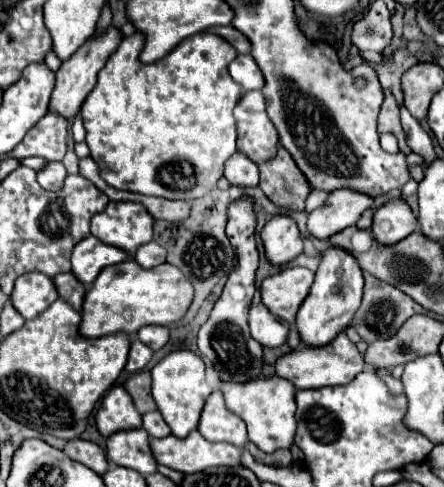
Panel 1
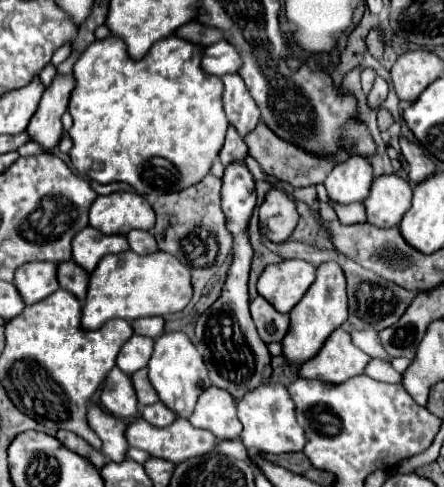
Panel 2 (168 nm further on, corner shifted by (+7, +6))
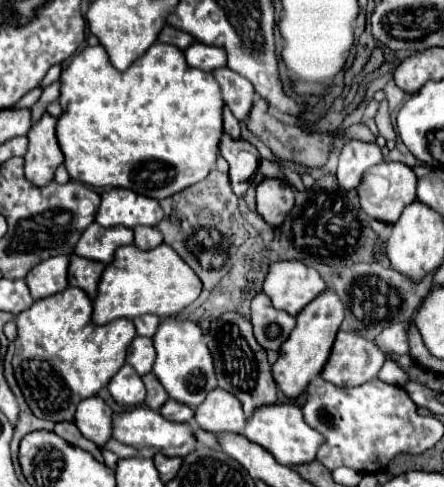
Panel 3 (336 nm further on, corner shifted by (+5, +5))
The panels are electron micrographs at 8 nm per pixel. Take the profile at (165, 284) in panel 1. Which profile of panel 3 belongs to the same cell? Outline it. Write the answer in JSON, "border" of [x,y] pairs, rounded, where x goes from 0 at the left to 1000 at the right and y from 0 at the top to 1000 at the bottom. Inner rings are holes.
{"border":[[[300,501],[268,505],[227,567],[209,620],[209,661],[241,665],[259,653],[300,657],[322,645],[349,645],[358,653],[399,649],[448,608],[448,600],[453,579],[444,563],[403,530],[403,522],[394,522],[394,513],[385,513],[385,505],[363,501],[340,517],[322,517]]]}

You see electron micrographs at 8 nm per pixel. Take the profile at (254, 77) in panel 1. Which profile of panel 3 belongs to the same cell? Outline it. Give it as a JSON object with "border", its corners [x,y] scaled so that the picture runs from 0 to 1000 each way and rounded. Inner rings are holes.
{"border":[[[439,86],[421,103],[412,103],[412,111],[430,140],[448,140],[457,148],[480,148],[489,140],[511,136],[511,107],[493,94],[466,94],[466,90]]]}

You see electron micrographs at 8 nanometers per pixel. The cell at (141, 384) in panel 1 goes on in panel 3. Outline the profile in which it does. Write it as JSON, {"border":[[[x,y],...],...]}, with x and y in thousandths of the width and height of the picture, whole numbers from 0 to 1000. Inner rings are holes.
{"border":[[[336,764],[322,772],[322,784],[327,784],[327,797],[331,797],[331,813],[327,813],[327,830],[340,838],[340,842],[354,842],[358,834],[367,834],[367,825],[376,825],[376,805],[367,801],[363,784]]]}

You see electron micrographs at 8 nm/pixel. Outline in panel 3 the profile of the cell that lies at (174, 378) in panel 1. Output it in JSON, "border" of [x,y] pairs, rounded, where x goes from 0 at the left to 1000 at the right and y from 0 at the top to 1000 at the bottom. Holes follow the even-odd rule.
{"border":[[[367,657],[354,686],[345,690],[354,739],[345,747],[345,768],[358,776],[381,817],[412,825],[430,838],[444,838],[471,801],[489,797],[489,776],[480,760],[480,735],[466,710],[453,698],[453,678],[439,661],[426,657]]]}

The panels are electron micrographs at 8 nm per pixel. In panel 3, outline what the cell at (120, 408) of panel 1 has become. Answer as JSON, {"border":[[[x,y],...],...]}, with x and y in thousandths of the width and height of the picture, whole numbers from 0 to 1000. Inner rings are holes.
{"border":[[[282,747],[245,784],[245,805],[255,821],[277,838],[300,838],[322,830],[327,821],[327,793],[318,784],[318,772]]]}

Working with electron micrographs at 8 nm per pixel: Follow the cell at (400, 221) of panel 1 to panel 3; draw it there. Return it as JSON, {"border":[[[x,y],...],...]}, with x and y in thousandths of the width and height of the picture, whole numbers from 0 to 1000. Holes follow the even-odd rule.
{"border":[[[863,333],[831,349],[827,361],[818,361],[818,374],[809,378],[809,415],[813,427],[845,452],[858,452],[867,460],[890,460],[908,423],[935,411],[935,386],[939,386],[939,361],[930,349],[903,333]]]}

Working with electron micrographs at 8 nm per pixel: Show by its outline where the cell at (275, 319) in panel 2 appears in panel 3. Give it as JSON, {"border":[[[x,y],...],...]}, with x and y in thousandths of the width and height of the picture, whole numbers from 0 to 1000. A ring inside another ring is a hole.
{"border":[[[583,600],[565,620],[565,665],[579,702],[597,719],[628,719],[664,674],[664,653],[646,641],[619,637],[601,604]]]}

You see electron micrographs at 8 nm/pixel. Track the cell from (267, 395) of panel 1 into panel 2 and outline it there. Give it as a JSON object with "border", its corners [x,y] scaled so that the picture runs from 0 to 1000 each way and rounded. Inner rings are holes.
{"border":[[[588,791],[574,803],[561,803],[543,823],[534,823],[534,856],[547,873],[543,906],[561,926],[588,926],[610,934],[669,930],[682,926],[691,897],[678,873],[664,860],[664,832],[637,791]]]}

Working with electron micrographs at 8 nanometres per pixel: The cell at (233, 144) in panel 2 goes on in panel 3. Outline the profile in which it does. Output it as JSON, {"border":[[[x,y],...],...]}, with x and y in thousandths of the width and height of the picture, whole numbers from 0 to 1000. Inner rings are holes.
{"border":[[[507,218],[502,222],[502,259],[507,259],[507,271],[525,283],[525,287],[538,287],[538,246],[520,234],[520,226]]]}

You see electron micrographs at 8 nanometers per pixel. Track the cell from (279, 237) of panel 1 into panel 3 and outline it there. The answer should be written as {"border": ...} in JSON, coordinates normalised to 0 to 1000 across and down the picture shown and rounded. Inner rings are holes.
{"border":[[[597,366],[579,382],[579,435],[606,464],[633,464],[633,456],[642,456],[660,423],[664,398],[646,374],[624,366]]]}

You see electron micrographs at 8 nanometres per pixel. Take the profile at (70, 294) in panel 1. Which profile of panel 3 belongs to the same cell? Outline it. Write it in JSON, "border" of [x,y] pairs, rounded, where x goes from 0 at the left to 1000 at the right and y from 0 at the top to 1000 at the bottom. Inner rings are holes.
{"border":[[[169,522],[155,526],[155,587],[173,587],[196,600],[196,608],[209,616],[218,604],[218,579],[232,559],[232,542],[205,538],[191,530],[178,530]]]}

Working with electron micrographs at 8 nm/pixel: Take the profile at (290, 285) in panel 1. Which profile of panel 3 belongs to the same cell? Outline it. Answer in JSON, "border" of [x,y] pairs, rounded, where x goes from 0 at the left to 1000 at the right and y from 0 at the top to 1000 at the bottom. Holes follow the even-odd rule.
{"border":[[[673,534],[610,542],[592,579],[592,600],[610,612],[615,628],[655,649],[669,649],[732,591],[736,587],[718,559]]]}

